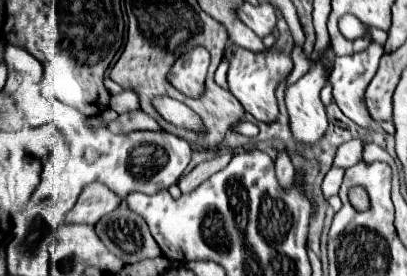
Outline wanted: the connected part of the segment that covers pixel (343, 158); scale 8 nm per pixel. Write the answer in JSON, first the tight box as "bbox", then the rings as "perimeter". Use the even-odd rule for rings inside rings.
{"bbox":[332,139,364,169],"perimeter":[[[354,139],[350,143],[340,145],[338,151],[336,151],[336,157],[334,157],[332,167],[346,169],[350,165],[356,165],[362,159],[362,145],[364,145],[364,141],[360,141],[360,139]]]}

